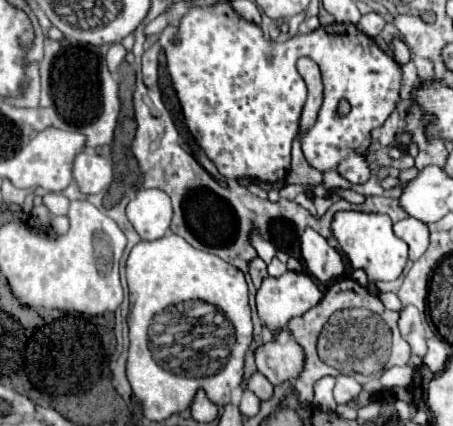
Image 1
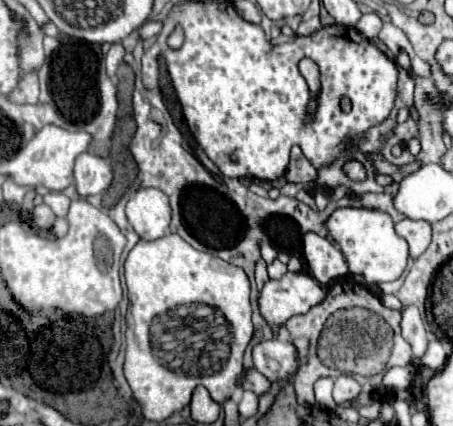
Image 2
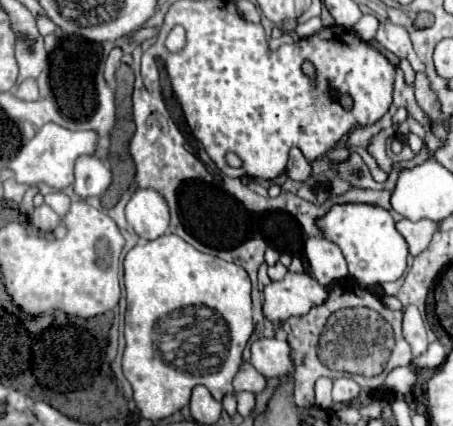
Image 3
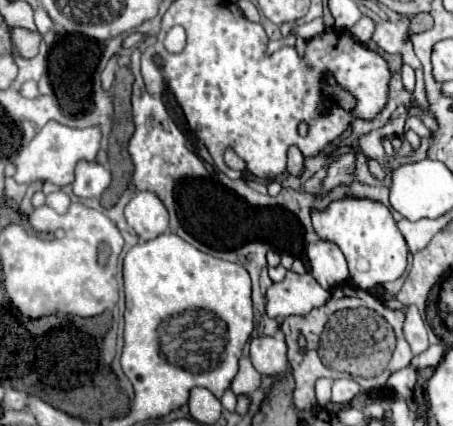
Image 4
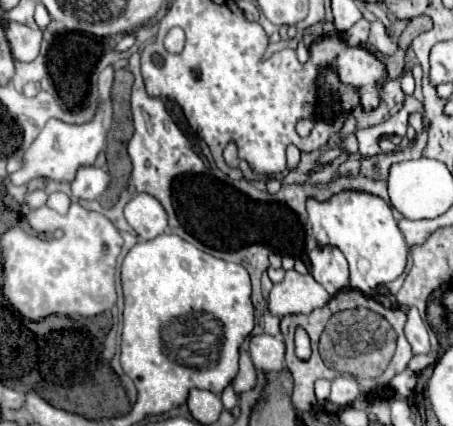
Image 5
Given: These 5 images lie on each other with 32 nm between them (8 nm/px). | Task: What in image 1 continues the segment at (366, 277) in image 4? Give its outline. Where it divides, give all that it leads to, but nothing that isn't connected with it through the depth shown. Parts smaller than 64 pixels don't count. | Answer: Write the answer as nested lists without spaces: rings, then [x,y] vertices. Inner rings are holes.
[[[340,210],[332,218],[332,236],[338,240],[342,252],[348,258],[350,270],[364,270],[370,282],[396,280],[408,262],[408,244],[400,240],[392,230],[392,220],[386,214]]]

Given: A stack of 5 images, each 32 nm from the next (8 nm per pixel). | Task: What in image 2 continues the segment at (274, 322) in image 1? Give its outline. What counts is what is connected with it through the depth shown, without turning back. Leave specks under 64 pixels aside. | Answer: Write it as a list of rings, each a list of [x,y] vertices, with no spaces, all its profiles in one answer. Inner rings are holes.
[[[286,272],[280,280],[270,280],[260,292],[260,314],[270,326],[282,326],[288,318],[306,314],[326,298],[326,290],[316,278],[304,272]]]

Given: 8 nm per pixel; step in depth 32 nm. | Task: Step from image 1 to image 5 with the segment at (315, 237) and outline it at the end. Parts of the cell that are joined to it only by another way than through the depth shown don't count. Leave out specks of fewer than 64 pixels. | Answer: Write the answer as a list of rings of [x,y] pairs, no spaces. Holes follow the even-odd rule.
[[[314,248],[310,252],[310,264],[314,280],[320,282],[330,296],[336,296],[342,290],[350,288],[348,262],[338,248]]]

